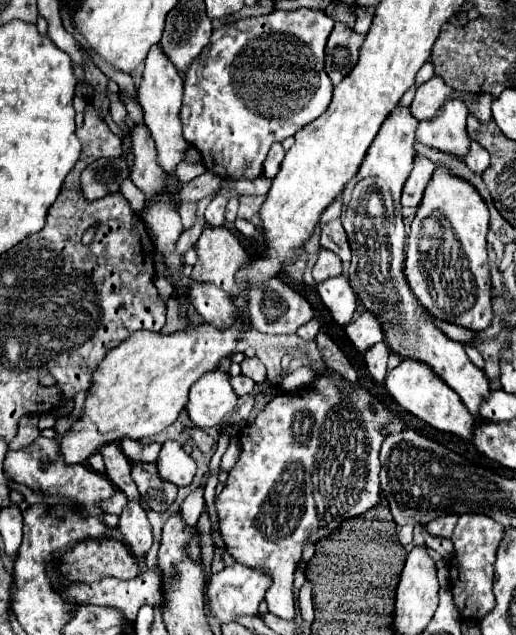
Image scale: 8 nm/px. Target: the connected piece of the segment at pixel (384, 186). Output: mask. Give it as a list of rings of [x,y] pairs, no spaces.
[[[395,107],[373,139],[357,177],[353,177],[343,193],[343,227],[353,251],[349,265],[349,283],[367,311],[377,315],[385,331],[387,347],[399,359],[417,359],[425,363],[439,379],[443,379],[475,415],[483,399],[489,397],[489,383],[485,371],[475,367],[461,343],[447,339],[447,335],[427,319],[425,309],[407,285],[403,273],[405,261],[405,229],[401,217],[401,189],[409,177],[415,159],[415,129],[419,121],[411,117],[409,107]]]

